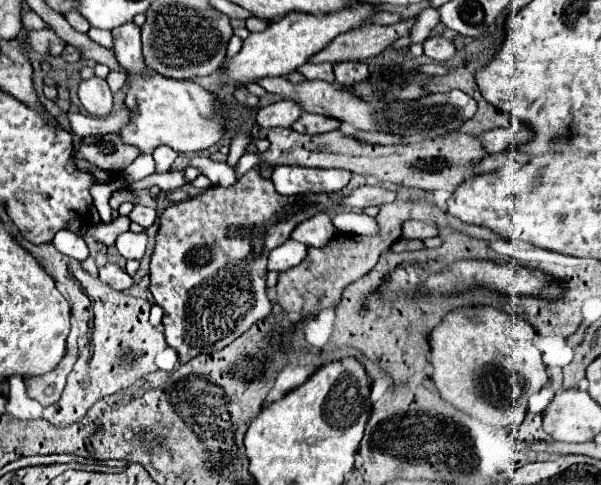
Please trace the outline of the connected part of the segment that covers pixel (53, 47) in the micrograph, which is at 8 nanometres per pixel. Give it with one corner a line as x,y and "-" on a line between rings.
48,27
42,31
30,31
28,45
30,45
30,49
34,49
36,53
42,53
42,55
46,55
46,53
60,55
62,49
66,47
66,43

